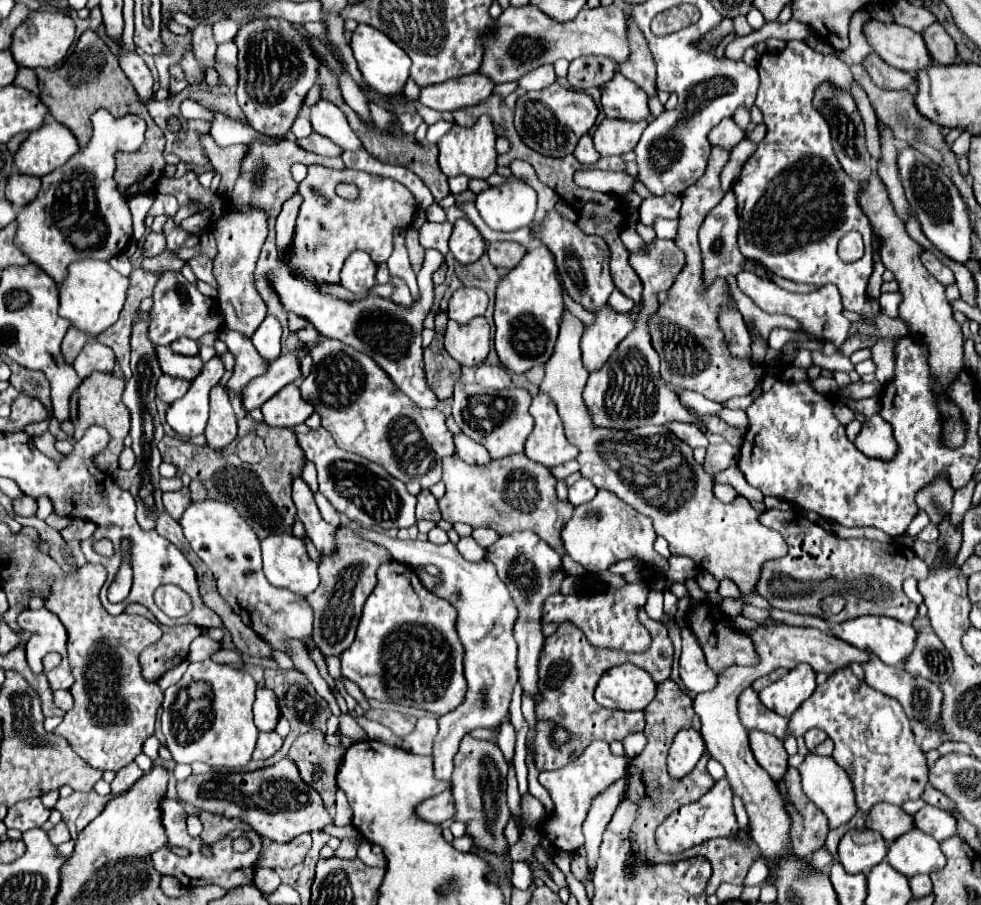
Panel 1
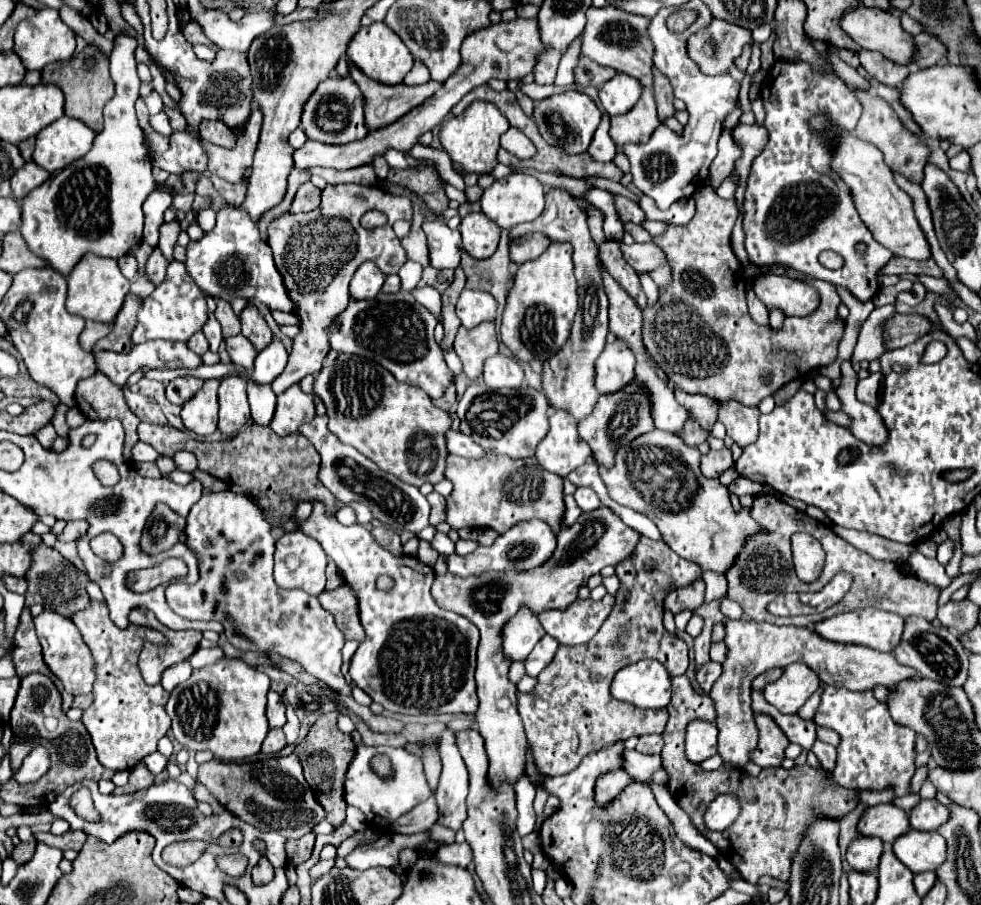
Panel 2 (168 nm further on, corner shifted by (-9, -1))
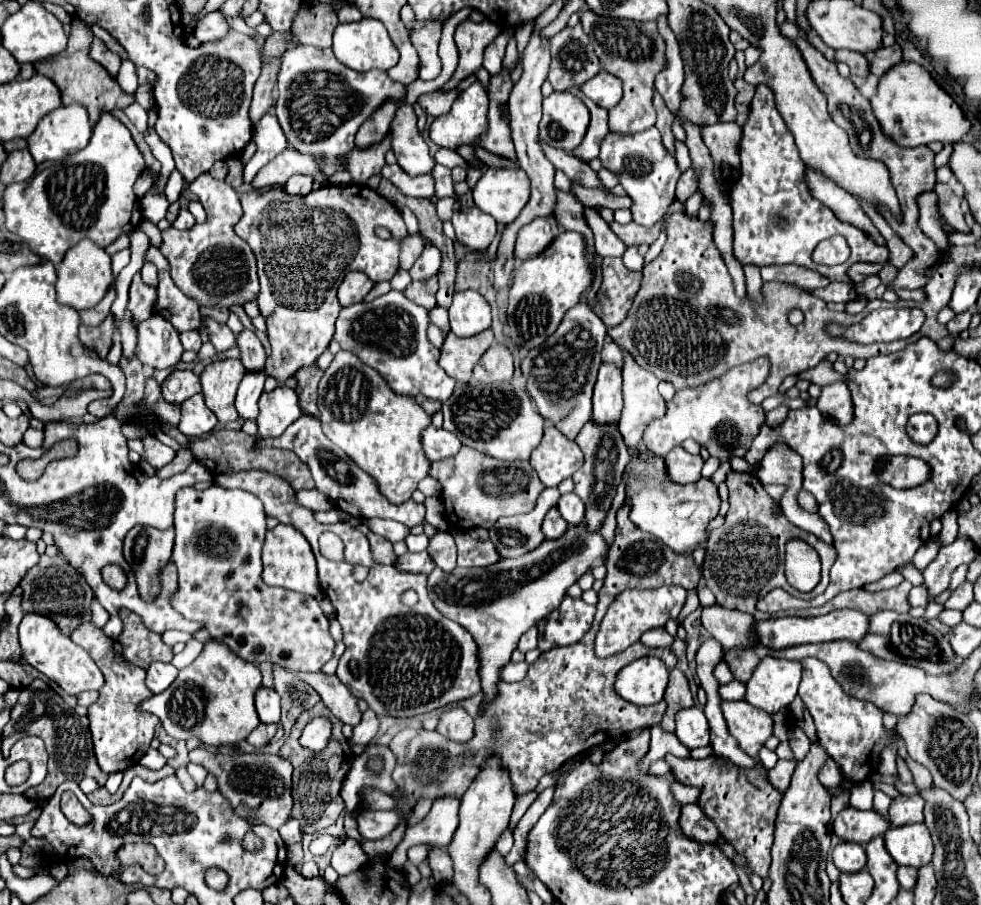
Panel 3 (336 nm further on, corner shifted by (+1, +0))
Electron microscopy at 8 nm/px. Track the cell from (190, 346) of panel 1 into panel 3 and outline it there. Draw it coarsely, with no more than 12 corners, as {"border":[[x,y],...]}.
{"border":[[185,331],[179,335],[187,351],[201,349],[199,331]]}

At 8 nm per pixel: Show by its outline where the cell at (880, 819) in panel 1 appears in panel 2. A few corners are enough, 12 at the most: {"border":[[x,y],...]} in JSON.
{"border":[[895,804],[865,810],[857,830],[893,844],[911,830]]}

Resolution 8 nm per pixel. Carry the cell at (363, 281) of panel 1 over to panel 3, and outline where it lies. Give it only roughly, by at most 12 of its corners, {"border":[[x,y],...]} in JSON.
{"border":[[351,271],[339,285],[341,307],[361,303],[373,281]]}

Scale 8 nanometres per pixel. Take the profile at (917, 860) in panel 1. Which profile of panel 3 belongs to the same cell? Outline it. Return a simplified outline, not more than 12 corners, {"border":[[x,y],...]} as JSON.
{"border":[[923,823],[889,829],[897,865],[919,869],[933,857]]}

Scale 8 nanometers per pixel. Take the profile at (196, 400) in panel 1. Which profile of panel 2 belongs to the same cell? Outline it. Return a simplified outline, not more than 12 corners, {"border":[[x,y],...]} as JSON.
{"border":[[211,378],[181,408],[187,430],[217,430],[217,390]]}

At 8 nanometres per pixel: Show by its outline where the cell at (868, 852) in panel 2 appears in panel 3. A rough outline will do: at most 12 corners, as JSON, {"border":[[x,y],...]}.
{"border":[[839,843],[833,863],[841,873],[865,867],[865,849],[859,843]]}

